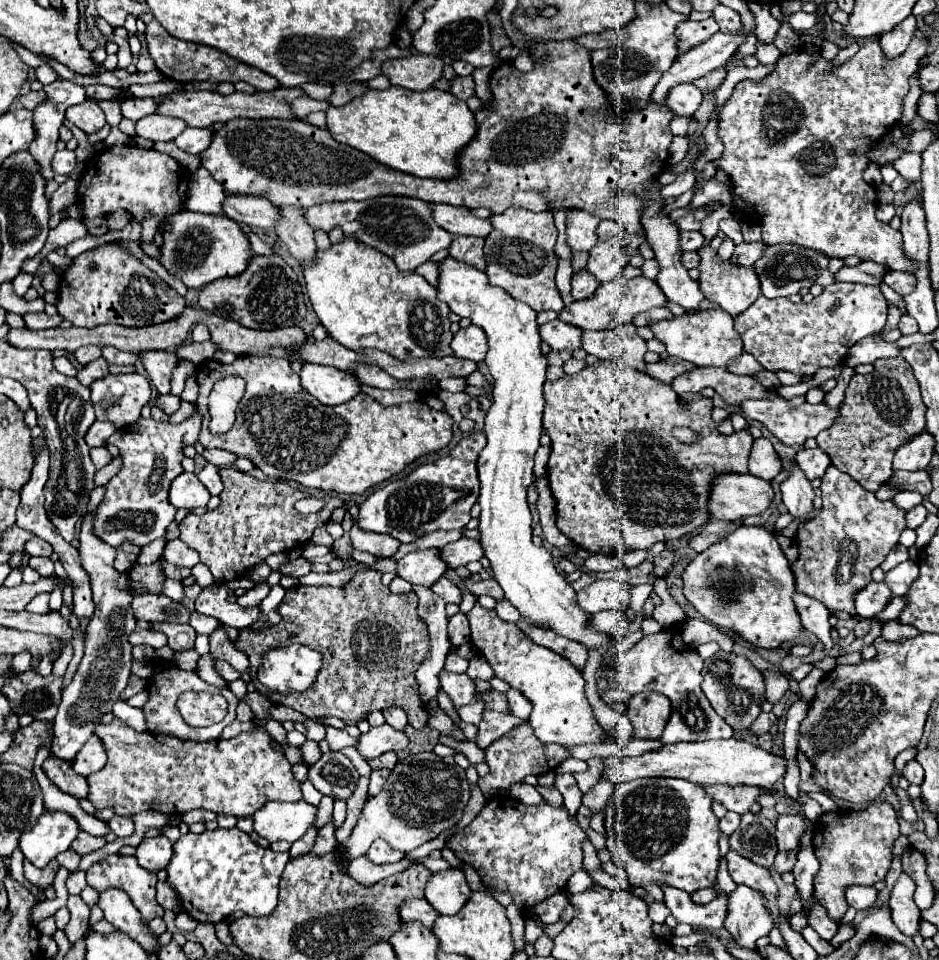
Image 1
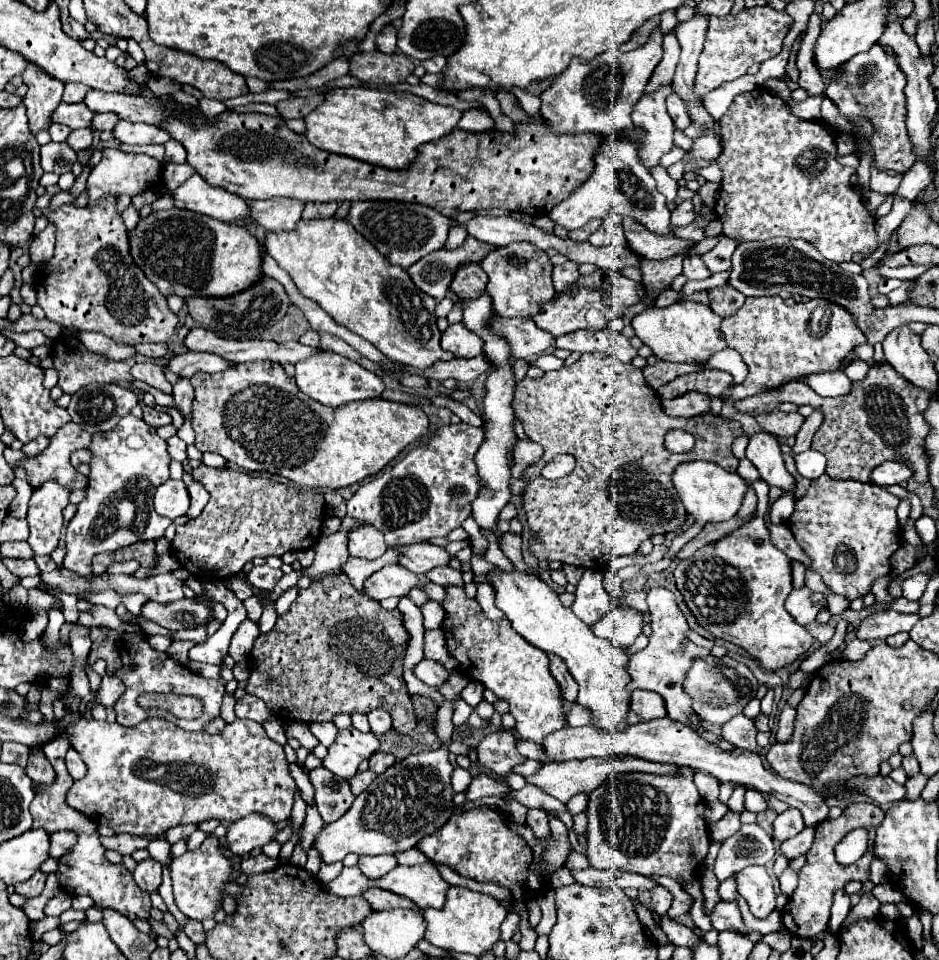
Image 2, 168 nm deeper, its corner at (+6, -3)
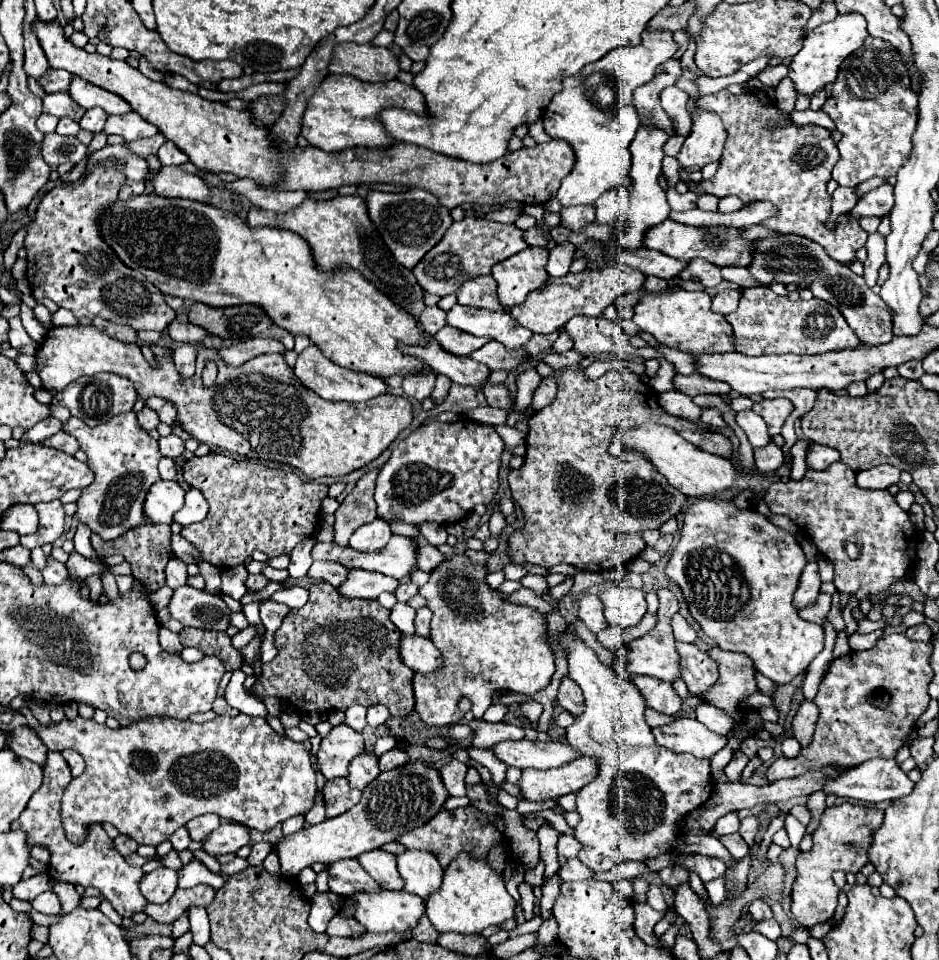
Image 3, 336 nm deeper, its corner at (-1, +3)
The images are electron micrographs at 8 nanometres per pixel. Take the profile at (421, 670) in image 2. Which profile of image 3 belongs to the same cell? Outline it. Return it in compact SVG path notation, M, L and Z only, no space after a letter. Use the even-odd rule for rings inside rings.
M404 636L400 638L400 656L408 668L412 668L418 674L436 672L440 668L440 650L422 636Z

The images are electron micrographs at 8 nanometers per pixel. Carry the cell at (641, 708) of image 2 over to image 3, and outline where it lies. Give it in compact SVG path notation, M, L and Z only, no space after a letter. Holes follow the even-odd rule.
M636 676L632 682L640 690L640 694L644 696L648 708L654 708L660 714L670 714L670 716L674 716L680 710L682 702L676 696L672 684L650 678L650 676Z

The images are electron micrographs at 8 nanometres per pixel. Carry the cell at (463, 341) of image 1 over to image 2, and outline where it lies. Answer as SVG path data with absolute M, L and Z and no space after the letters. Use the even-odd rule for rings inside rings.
M463 322L449 324L441 334L441 348L453 352L457 358L473 358L483 352L483 340L465 328Z

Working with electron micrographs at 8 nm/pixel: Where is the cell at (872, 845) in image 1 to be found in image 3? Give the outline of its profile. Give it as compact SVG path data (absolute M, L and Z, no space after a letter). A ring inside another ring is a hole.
M844 802L842 806L826 808L822 822L818 830L812 834L814 846L808 854L798 854L796 858L796 880L792 884L792 904L790 904L790 914L792 918L804 926L812 928L816 924L828 922L834 916L834 910L838 906L838 888L832 880L832 874L836 870L842 872L860 872L860 868L868 862L868 846L872 832L882 824L884 812L868 806L858 806ZM846 842L852 842L854 848L848 848Z

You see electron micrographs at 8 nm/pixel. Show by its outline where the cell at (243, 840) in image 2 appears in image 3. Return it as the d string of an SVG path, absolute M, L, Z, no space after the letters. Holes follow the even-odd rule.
M224 822L220 824L220 828L216 828L214 832L210 832L204 838L204 850L210 856L220 856L220 854L234 854L238 852L242 846L250 844L250 828L244 828L244 824L232 824L232 822Z

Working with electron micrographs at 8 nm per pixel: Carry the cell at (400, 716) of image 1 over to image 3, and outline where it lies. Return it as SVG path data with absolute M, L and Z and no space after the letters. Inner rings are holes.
M380 704L368 708L368 724L370 724L370 726L382 726L388 718L390 718L388 708L384 708L384 706L380 706Z

